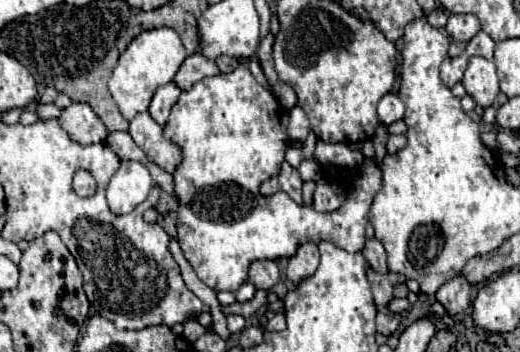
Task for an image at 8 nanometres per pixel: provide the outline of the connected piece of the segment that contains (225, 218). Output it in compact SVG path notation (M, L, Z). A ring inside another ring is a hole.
M237 67L231 73L219 73L215 77L205 77L191 89L185 89L171 109L171 115L163 127L165 139L173 141L183 155L181 165L173 171L175 197L179 201L177 209L177 239L183 249L185 259L191 263L197 277L213 291L235 293L247 281L247 269L253 259L281 259L293 257L297 247L305 241L331 241L345 251L361 251L365 245L365 227L369 221L369 209L373 197L381 189L383 171L375 159L363 159L359 167L359 179L351 187L349 197L341 209L333 213L317 213L313 207L297 205L287 193L275 193L265 197L259 193L259 185L279 173L285 161L285 151L291 145L287 135L287 111L281 103L255 81L247 67Z

